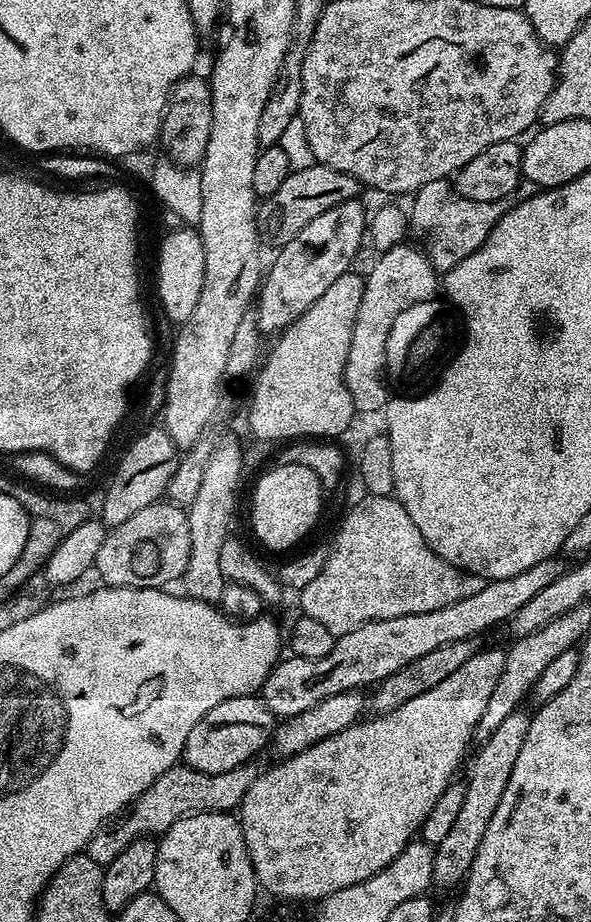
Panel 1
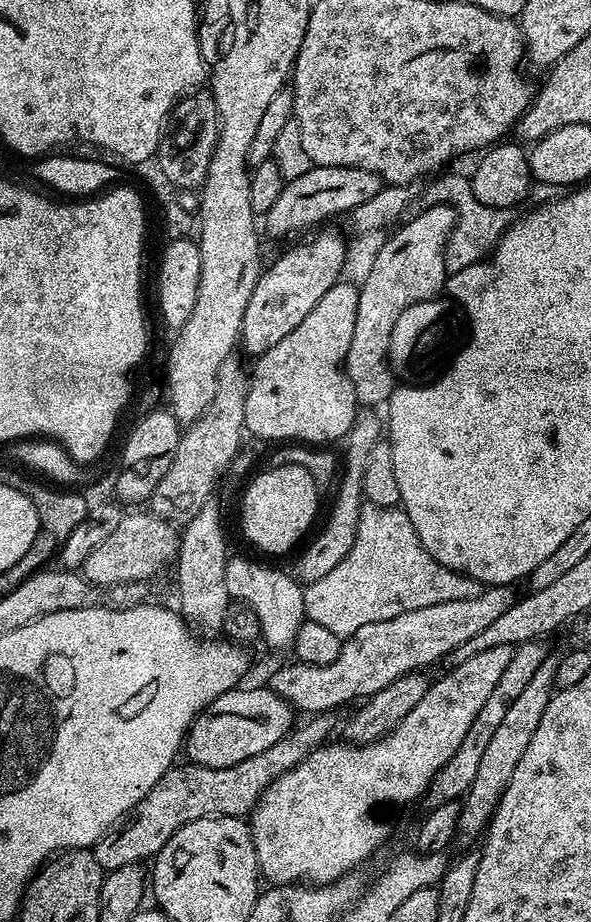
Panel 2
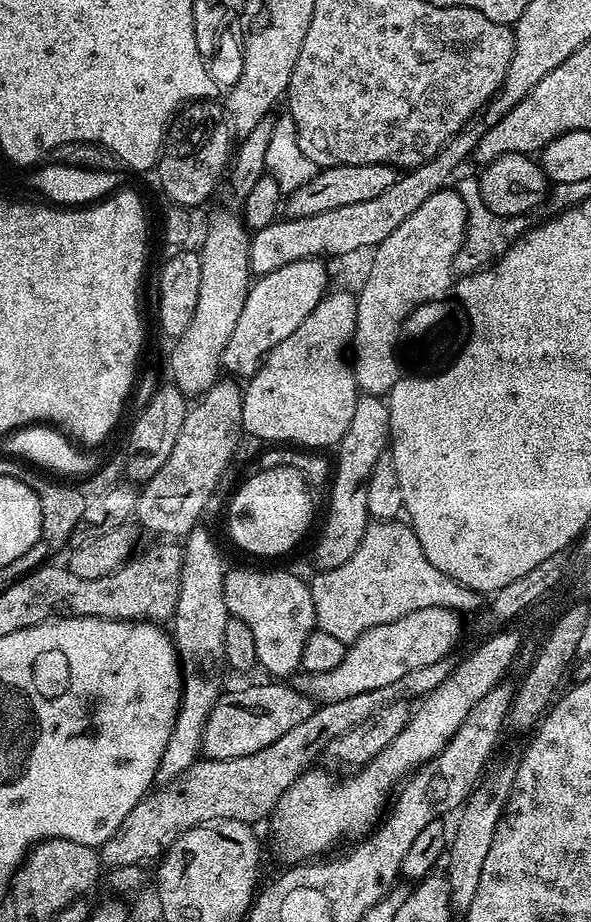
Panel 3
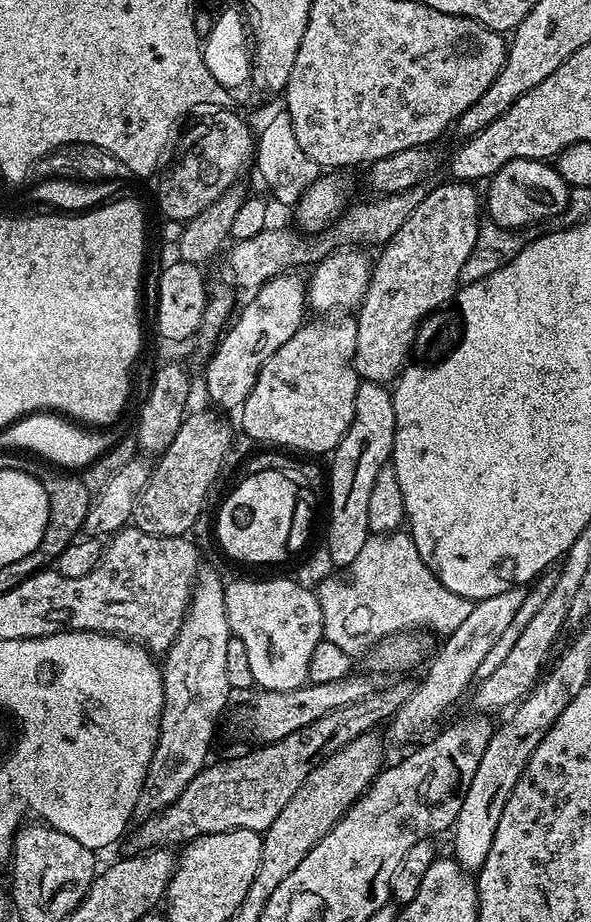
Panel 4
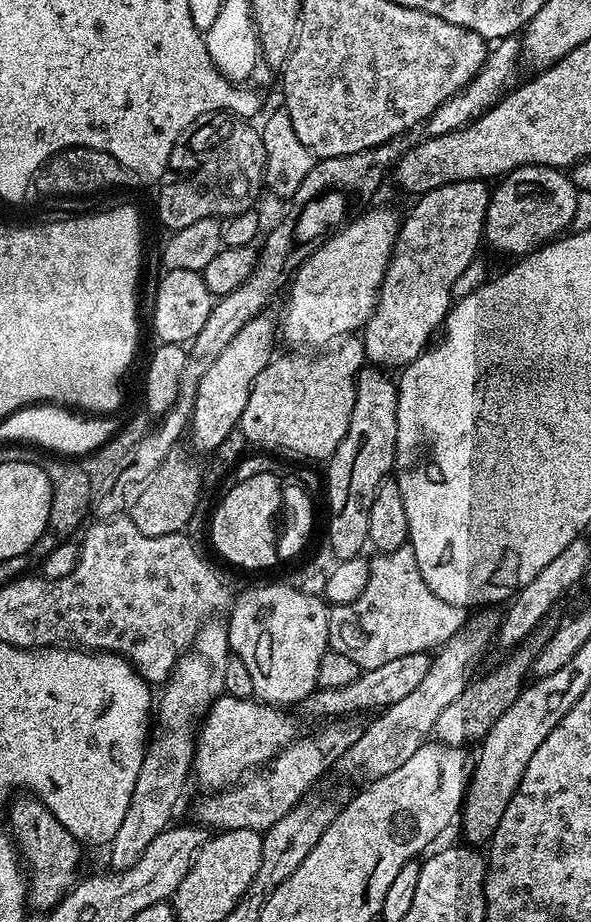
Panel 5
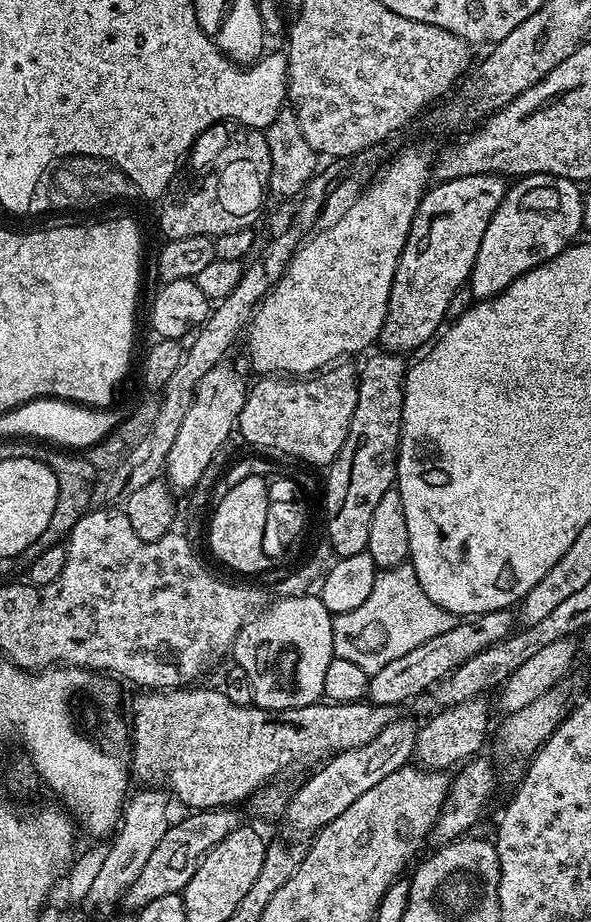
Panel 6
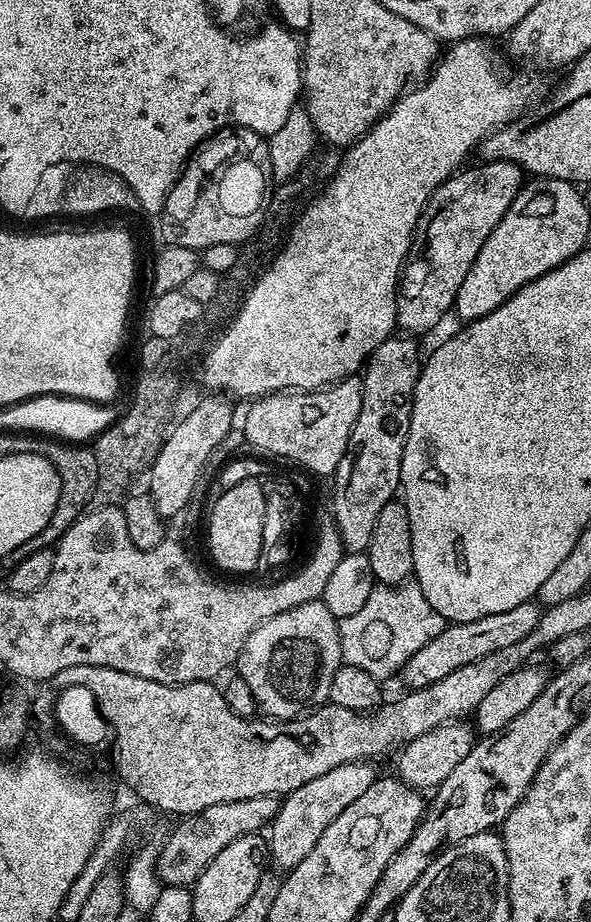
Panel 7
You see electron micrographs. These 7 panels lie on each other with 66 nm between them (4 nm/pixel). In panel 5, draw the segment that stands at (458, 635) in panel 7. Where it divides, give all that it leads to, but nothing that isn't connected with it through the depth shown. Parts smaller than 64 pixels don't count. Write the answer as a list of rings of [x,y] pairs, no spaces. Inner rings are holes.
[[[428,652],[402,654],[402,658],[393,658],[391,662],[382,662],[382,666],[365,668],[359,678],[350,682],[350,686],[334,686],[333,688],[317,688],[302,703],[302,710],[308,716],[346,716],[350,712],[368,712],[376,714],[388,708],[422,683],[426,678],[426,670],[430,663]]]

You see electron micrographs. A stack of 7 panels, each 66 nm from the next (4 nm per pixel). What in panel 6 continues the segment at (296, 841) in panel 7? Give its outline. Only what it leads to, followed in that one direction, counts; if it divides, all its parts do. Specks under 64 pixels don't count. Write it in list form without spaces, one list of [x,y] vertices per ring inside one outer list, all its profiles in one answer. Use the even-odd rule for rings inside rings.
[[[397,718],[391,720],[374,738],[370,738],[370,742],[345,752],[337,752],[323,761],[313,771],[317,772],[297,792],[291,793],[286,813],[289,826],[296,832],[315,834],[334,822],[334,818],[338,818],[338,814],[342,814],[342,810],[350,807],[357,798],[362,798],[366,790],[378,786],[382,778],[394,774],[394,770],[405,767],[413,759],[417,731],[417,721]]]

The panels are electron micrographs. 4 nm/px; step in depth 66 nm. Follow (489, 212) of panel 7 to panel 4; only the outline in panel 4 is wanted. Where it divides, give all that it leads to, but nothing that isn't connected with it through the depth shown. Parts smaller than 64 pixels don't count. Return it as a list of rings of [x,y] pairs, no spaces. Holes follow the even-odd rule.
[[[447,182],[429,187],[426,198],[402,222],[402,230],[394,234],[388,243],[379,249],[380,257],[372,264],[372,276],[368,280],[368,289],[364,300],[355,313],[358,326],[358,342],[354,362],[356,374],[361,380],[369,380],[375,384],[391,385],[396,377],[404,371],[409,363],[416,342],[418,326],[426,317],[439,313],[444,303],[453,299],[460,284],[462,265],[470,258],[470,250],[474,250],[474,242],[480,233],[482,223],[482,196],[475,192],[468,182]]]

